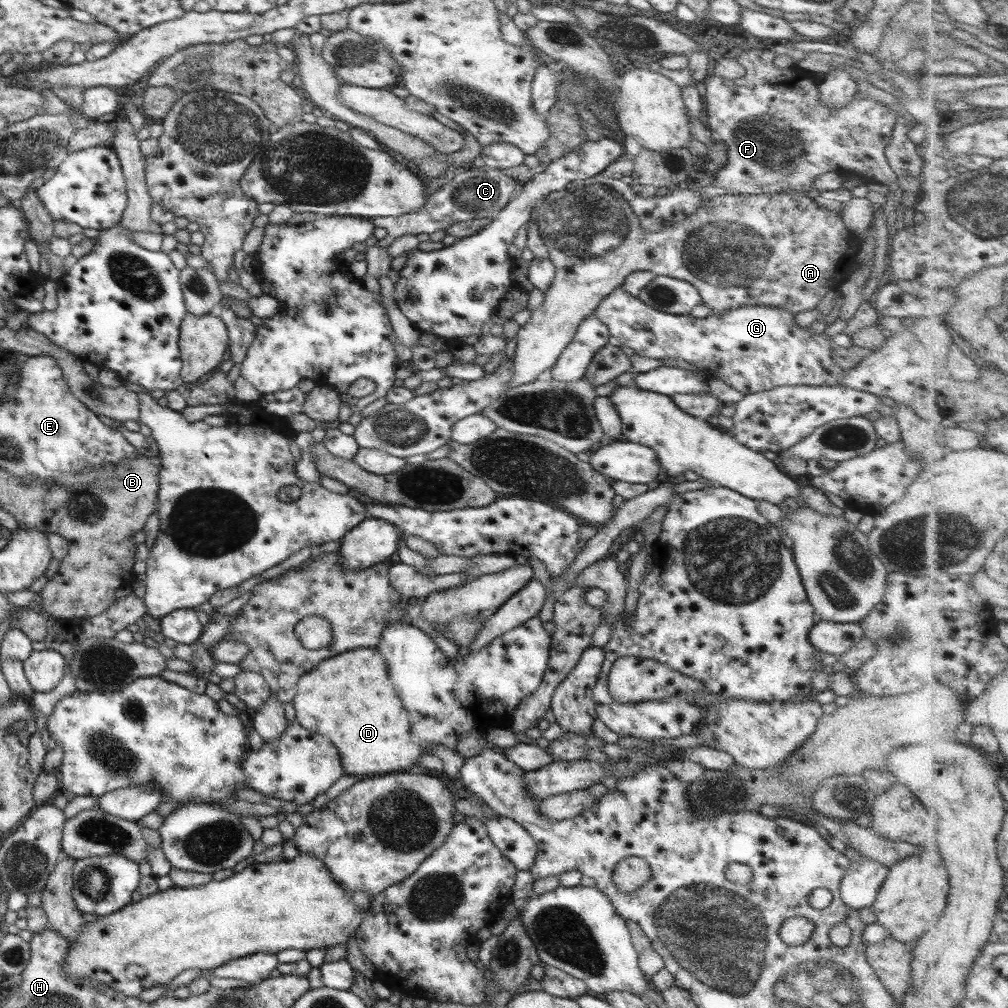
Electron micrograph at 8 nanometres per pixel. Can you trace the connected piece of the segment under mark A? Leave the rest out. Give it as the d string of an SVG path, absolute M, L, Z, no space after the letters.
M585 178L583 180L572 181L561 191L547 194L547 196L537 202L534 207L534 216L536 217L536 226L540 238L548 251L548 259L553 263L554 276L551 278L551 282L549 282L549 286L547 286L547 290L544 292L543 303L530 314L529 320L523 324L523 326L520 326L516 333L517 342L513 355L513 375L509 377L505 390L544 377L547 371L555 364L561 351L569 344L571 337L575 335L575 331L579 328L579 323L587 319L589 315L592 315L595 308L599 305L599 302L604 300L605 296L608 296L613 288L620 286L620 284L626 280L627 274L631 274L631 272L647 270L647 272L653 272L655 276L667 276L673 279L677 278L677 280L691 284L700 295L700 302L711 311L711 315L725 315L729 310L745 306L774 307L790 313L791 315L795 315L798 312L815 309L815 306L823 296L825 296L825 292L837 288L841 283L842 278L847 278L852 267L857 265L856 254L860 250L860 245L862 244L862 239L855 237L847 228L845 228L843 221L835 211L819 208L813 199L809 199L805 195L743 194L739 196L715 196L714 198L703 202L703 204L697 208L697 211L694 211L690 216L681 219L681 221L677 221L676 224L661 228L658 232L644 234L644 230L640 228L639 220L632 214L631 206L615 192L615 190L612 190L609 186L601 184L600 182Z

